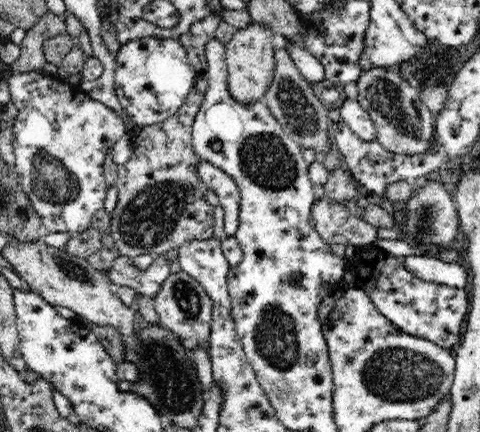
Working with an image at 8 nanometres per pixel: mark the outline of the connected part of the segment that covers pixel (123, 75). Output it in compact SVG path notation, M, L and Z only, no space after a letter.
M145 37L131 40L120 46L116 56L116 96L137 127L169 119L183 105L197 79L186 50L177 39Z

